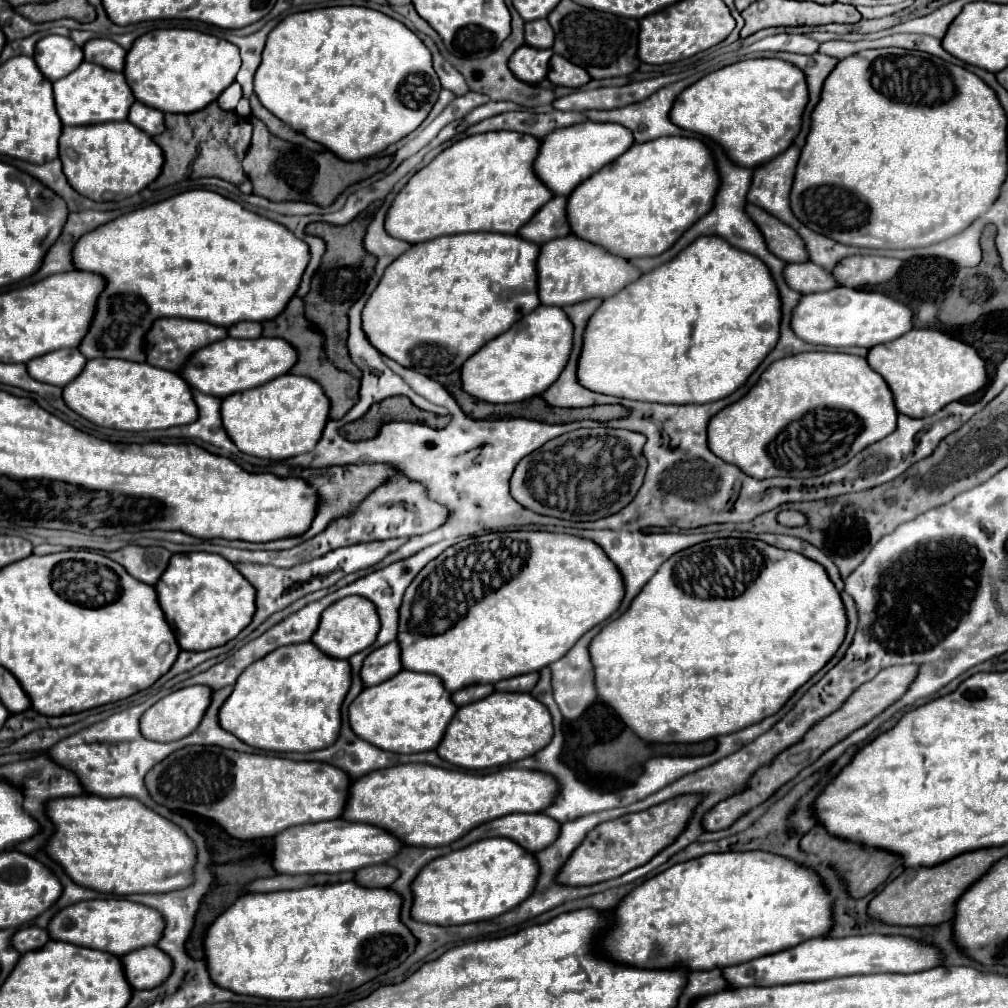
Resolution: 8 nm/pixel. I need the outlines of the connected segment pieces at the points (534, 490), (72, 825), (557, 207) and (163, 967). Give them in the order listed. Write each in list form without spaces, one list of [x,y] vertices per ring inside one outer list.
[[[599,427],[568,431],[556,439],[550,439],[516,465],[516,471],[510,479],[510,493],[522,507],[530,511],[566,521],[596,521],[614,515],[624,509],[642,487],[646,473],[646,457],[642,453],[644,443],[644,435],[626,429]]]
[[[78,795],[78,797],[56,797],[56,801],[46,801],[46,815],[50,817],[50,821],[54,823],[54,833],[48,839],[48,843],[44,845],[44,853],[56,861],[64,873],[80,887],[86,889],[94,889],[98,893],[114,893],[114,895],[132,895],[132,893],[168,893],[168,891],[176,891],[182,887],[188,887],[192,883],[192,865],[196,861],[196,849],[194,843],[188,839],[188,835],[178,829],[172,821],[160,817],[158,813],[154,813],[152,809],[148,809],[146,805],[142,805],[138,799],[130,799],[130,797],[118,797],[118,799],[102,799],[98,795]]]
[[[552,197],[522,229],[518,229],[518,237],[544,245],[554,237],[570,235],[570,225],[566,221],[566,197]]]
[[[154,945],[122,955],[120,963],[124,965],[124,975],[132,989],[152,989],[162,983],[172,969],[170,959]]]

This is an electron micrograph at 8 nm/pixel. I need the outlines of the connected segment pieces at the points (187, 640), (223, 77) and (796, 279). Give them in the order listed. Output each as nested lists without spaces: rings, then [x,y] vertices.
[[[212,553],[172,555],[156,591],[166,621],[174,629],[178,645],[186,651],[206,651],[228,643],[252,621],[256,611],[256,589],[230,561]]]
[[[156,29],[134,41],[126,55],[124,77],[136,101],[164,113],[194,113],[218,99],[240,69],[238,47],[194,29]]]
[[[806,261],[806,263],[788,263],[784,267],[784,279],[794,291],[798,291],[802,295],[838,287],[838,283],[834,281],[830,271],[824,271],[818,265],[812,265],[810,261]]]

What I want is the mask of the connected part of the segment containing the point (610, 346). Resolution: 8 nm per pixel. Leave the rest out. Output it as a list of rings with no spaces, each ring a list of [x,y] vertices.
[[[698,237],[692,241],[682,253],[678,253],[670,263],[664,263],[648,273],[642,275],[642,281],[634,281],[634,285],[626,285],[618,297],[610,297],[610,301],[602,301],[602,305],[596,309],[596,313],[588,319],[582,339],[582,351],[578,357],[578,381],[590,389],[604,395],[616,395],[624,399],[636,399],[636,401],[656,401],[656,403],[710,403],[718,401],[730,393],[734,393],[738,387],[746,383],[750,373],[762,363],[762,359],[770,353],[770,349],[778,343],[778,327],[780,327],[780,301],[778,301],[778,289],[774,285],[774,279],[770,277],[766,265],[758,261],[758,257],[752,257],[750,253],[742,253],[740,249],[734,249],[722,237]]]

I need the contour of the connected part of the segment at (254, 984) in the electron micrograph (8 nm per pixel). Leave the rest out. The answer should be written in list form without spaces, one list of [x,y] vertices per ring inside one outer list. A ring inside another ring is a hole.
[[[354,881],[304,887],[296,891],[248,893],[230,905],[208,929],[204,939],[210,979],[238,995],[278,1001],[320,999],[344,989],[356,989],[376,975],[398,967],[414,951],[414,935],[400,921],[402,899],[390,889],[366,889]]]

